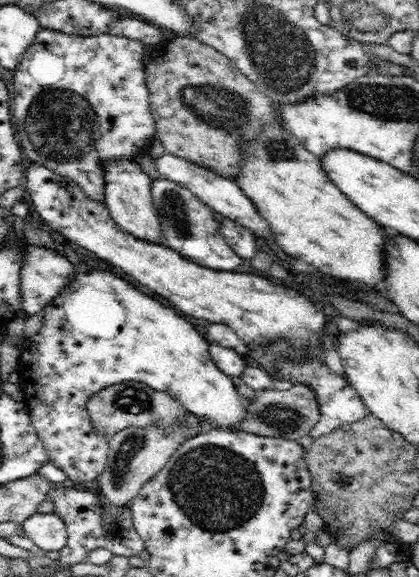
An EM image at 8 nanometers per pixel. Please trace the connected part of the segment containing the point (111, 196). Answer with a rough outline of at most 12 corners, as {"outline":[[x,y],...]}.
{"outline":[[106,161],[105,205],[135,239],[163,245],[151,178]]}

